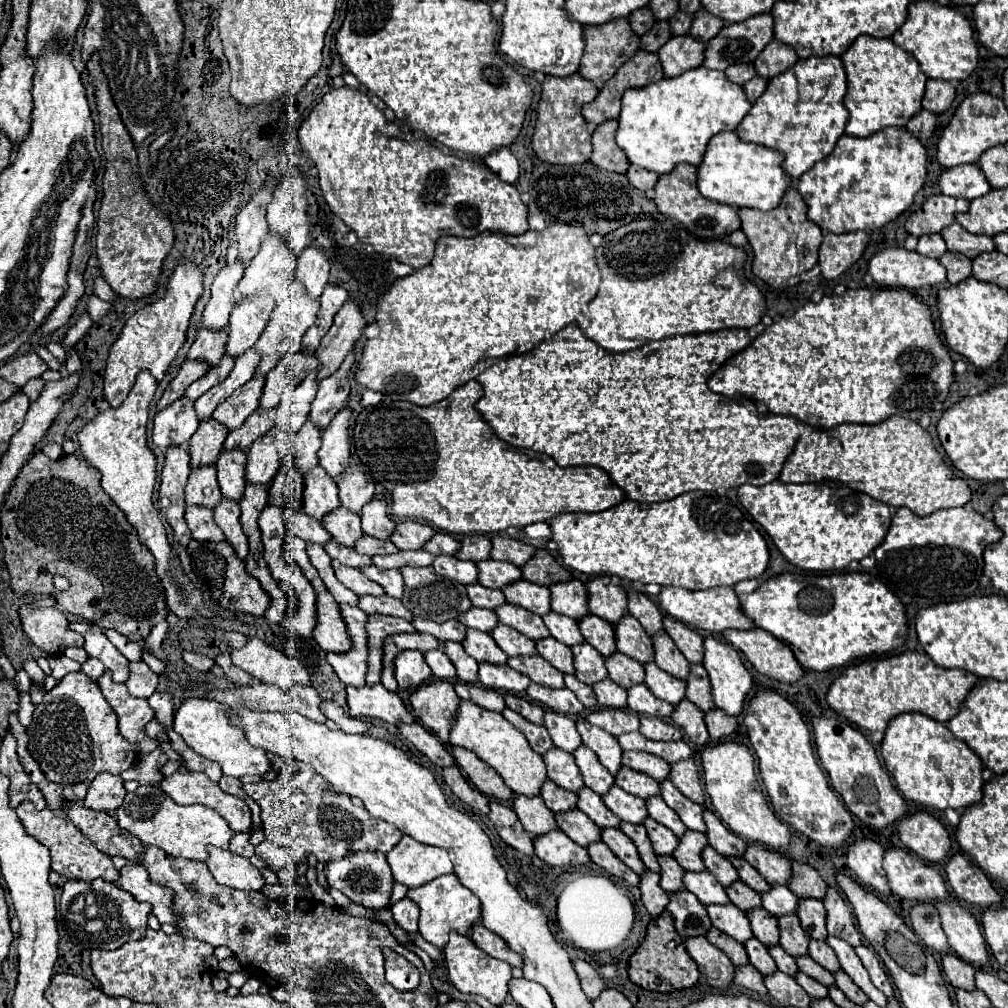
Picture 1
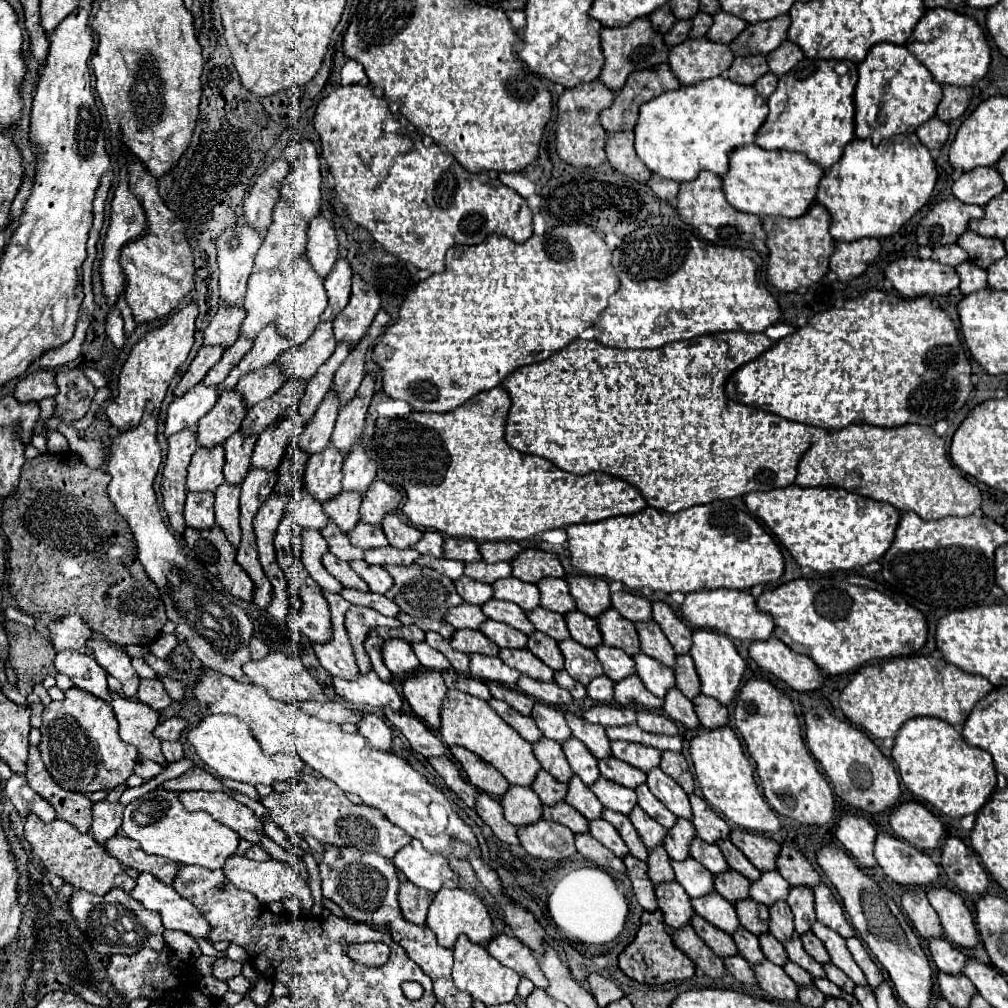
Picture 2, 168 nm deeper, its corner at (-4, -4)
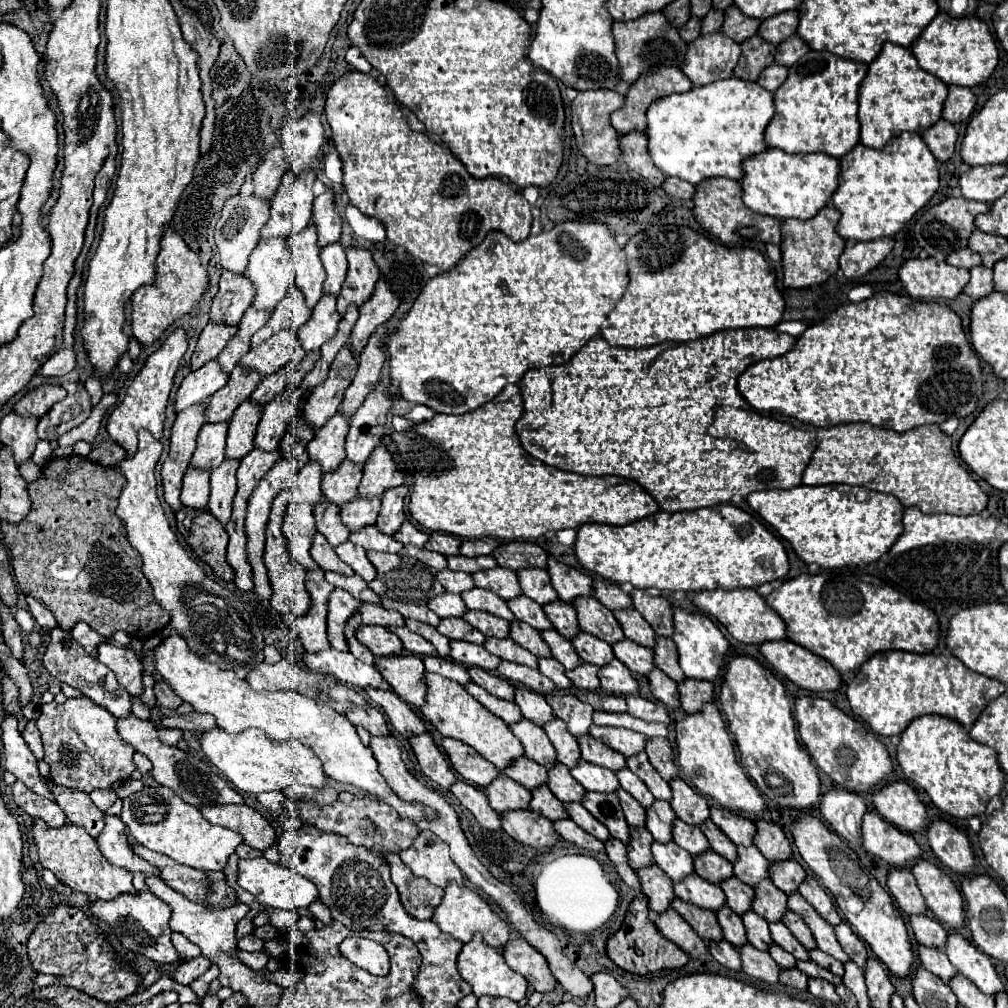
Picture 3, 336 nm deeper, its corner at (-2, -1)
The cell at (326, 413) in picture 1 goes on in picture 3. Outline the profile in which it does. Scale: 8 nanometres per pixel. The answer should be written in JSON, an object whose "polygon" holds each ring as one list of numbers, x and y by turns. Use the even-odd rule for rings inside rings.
{"polygon":[[381,276,377,280,373,298,369,298,367,302,363,302,363,306,359,306,359,320,355,322,351,338,349,338,351,350,355,356,359,356,359,352,363,352,369,336,375,332,377,326,381,326,383,322,387,322,393,316,397,306,399,306,399,298,389,290,385,278]]}

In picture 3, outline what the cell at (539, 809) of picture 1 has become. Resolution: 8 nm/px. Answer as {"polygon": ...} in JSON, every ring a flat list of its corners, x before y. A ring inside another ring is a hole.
{"polygon":[[499,774,489,786,485,786,483,792,489,798,489,806,499,814,505,810,529,808,531,792,525,786,521,786,519,782,513,782,511,778,503,774]]}

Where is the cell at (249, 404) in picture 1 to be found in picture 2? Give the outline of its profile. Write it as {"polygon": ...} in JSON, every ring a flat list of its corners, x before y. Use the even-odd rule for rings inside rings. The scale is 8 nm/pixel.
{"polygon":[[269,365,267,369,261,369,259,373,249,373,239,381,235,391,243,397,243,403,247,409,257,405,259,401,269,399,277,389,281,389,283,377,277,369,277,365]]}

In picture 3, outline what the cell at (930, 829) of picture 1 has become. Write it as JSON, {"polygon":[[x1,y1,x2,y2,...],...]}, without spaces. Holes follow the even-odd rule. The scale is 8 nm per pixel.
{"polygon":[[889,782,873,792,875,810,905,832,919,832,927,826,927,810,907,782]]}

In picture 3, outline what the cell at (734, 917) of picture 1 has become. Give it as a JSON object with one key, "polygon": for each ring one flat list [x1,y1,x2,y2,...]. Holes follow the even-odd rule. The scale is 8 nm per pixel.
{"polygon":[[697,874,685,876,681,882,675,882,673,888,675,888,677,898,691,902,695,906,713,910,713,912,717,910,717,906,725,904,725,894,723,894,721,886,707,882]]}

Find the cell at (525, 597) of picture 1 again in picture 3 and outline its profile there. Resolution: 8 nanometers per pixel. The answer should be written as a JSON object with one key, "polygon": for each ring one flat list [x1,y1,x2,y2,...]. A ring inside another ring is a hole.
{"polygon":[[497,566,497,568,491,568,491,570,479,570,471,576,473,576,473,582,475,582,477,588,491,590,497,596,501,596,503,600,509,600,509,598,515,598,515,596,521,594,515,572,511,572,507,568]]}

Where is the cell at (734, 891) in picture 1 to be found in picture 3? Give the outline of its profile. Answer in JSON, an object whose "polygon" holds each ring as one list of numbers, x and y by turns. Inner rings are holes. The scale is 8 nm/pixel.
{"polygon":[[711,848,695,856,693,864,695,864,695,872,713,884,721,884,725,878,733,876,733,864,723,856,719,856,717,852,713,852]]}

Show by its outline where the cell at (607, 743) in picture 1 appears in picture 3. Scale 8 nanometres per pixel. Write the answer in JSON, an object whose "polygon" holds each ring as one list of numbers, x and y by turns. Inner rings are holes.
{"polygon":[[545,694,545,700,553,708,553,714,567,724,573,736,589,734,589,726,593,724,591,706,581,702,575,694]]}

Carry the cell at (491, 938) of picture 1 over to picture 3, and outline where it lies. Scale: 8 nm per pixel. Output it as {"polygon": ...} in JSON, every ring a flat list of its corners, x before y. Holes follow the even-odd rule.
{"polygon":[[511,940,509,946,505,946,503,956,507,964,527,978,529,986,537,992,551,992,555,990,557,982,553,982,553,974,549,970,549,962,545,956,535,950,527,940]]}

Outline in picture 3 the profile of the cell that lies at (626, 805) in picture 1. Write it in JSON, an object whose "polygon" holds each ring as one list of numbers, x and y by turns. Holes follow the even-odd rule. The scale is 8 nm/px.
{"polygon":[[579,760,577,766,571,768,569,772,585,790,615,792,615,788,619,788,619,782,617,782,617,778,615,778,615,774,611,770,589,764,585,760]]}

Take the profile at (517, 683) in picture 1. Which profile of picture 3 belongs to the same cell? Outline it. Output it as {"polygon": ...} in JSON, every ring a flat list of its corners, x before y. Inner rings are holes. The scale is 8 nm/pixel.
{"polygon":[[451,640,449,658,463,664,463,666,477,666,487,672,495,672,497,670,495,666,499,666,499,662,501,662,501,658,489,654,483,646,463,642,463,640]]}

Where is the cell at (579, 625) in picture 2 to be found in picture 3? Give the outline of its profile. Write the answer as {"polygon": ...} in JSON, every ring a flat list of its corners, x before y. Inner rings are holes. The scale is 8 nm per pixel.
{"polygon":[[555,600,555,602,549,602,543,606,547,618,553,622,553,628,565,636,567,640,571,640,575,634,579,634,579,626,577,626,577,612,571,608,569,602,561,602,561,600]]}

